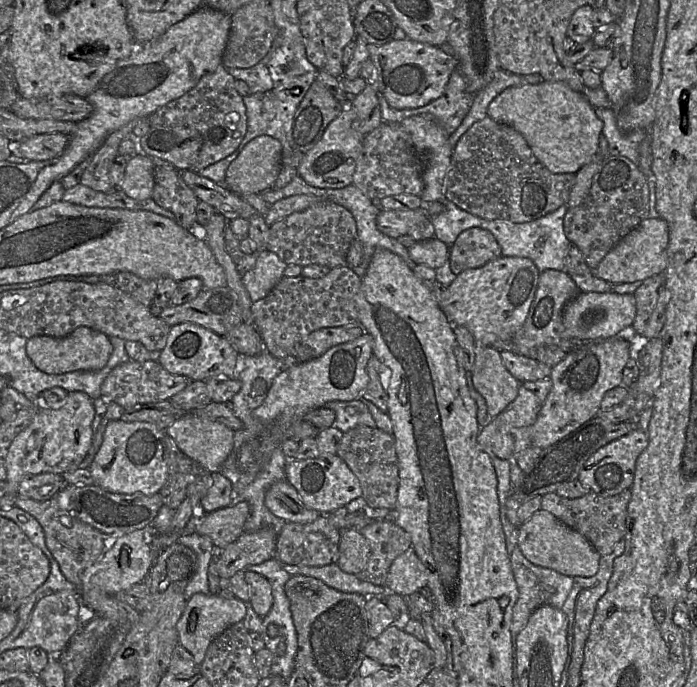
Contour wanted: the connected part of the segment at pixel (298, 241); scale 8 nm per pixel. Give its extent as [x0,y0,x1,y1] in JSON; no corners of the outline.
[267,201,357,269]

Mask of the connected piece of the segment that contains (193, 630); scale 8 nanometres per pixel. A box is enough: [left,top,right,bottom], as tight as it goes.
[177,594,247,664]

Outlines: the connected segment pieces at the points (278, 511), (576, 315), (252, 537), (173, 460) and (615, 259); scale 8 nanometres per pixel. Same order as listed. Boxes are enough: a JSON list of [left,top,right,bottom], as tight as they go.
[[265,480,322,523],[563,292,636,342],[216,528,278,579],[159,435,213,510],[593,217,669,285]]

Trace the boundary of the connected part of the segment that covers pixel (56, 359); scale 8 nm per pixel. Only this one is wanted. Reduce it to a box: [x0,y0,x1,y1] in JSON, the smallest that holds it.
[26,326,113,374]

